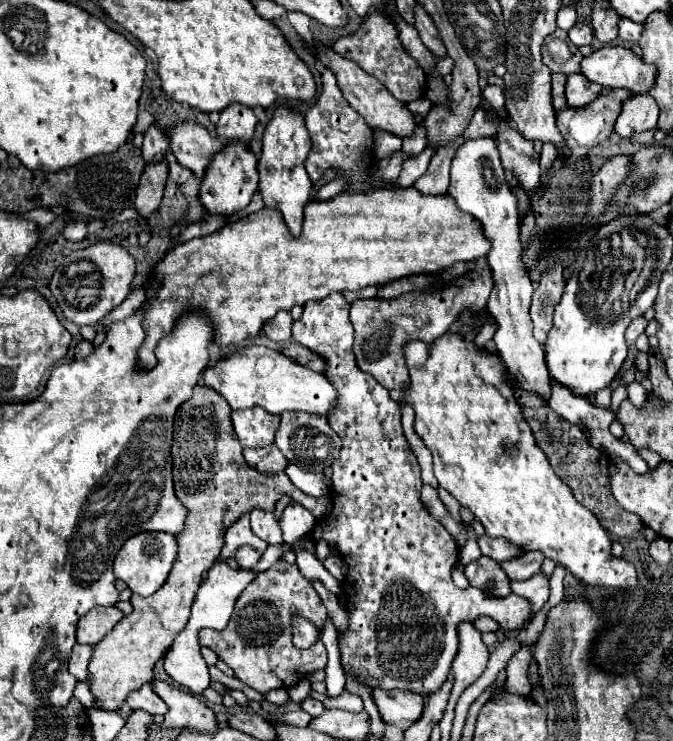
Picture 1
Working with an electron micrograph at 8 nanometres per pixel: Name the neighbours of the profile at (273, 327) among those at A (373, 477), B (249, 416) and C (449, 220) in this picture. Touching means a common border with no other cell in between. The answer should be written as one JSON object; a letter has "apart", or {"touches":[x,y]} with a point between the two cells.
{"A":{"touches":[291,331]},"B":"apart","C":{"touches":[274,316]}}

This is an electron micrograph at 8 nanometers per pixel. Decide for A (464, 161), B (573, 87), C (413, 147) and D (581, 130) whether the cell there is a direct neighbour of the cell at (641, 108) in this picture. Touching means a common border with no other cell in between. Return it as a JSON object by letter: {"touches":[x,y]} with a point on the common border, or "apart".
{"A":"apart","B":"apart","C":"apart","D":{"touches":[619,111]}}

